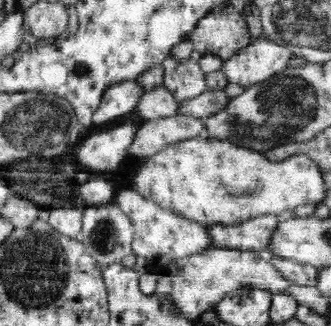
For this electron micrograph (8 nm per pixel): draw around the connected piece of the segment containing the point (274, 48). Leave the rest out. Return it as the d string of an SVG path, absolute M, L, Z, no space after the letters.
M260 36L257 39L252 39L248 47L241 48L236 55L224 61L221 72L226 75L228 83L251 89L254 84L264 83L278 75L278 72L286 70L291 58L294 58L293 52L290 52L290 49L286 48L285 45L280 45L267 37Z

